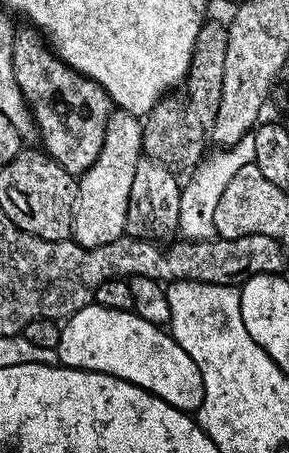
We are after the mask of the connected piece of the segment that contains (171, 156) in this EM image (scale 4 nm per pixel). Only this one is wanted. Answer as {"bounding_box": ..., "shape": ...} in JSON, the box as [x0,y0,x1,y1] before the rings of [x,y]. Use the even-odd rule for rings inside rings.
{"bounding_box":[142,18,228,166],"shape":[[[213,18],[206,19],[201,25],[199,38],[193,47],[189,74],[183,81],[185,92],[166,95],[144,117],[142,146],[148,159],[170,166],[196,166],[202,163],[206,155],[205,144],[209,140],[209,128],[213,124],[223,90],[223,58],[227,50],[228,33],[228,27]],[[177,94],[178,96],[173,96]]]}

